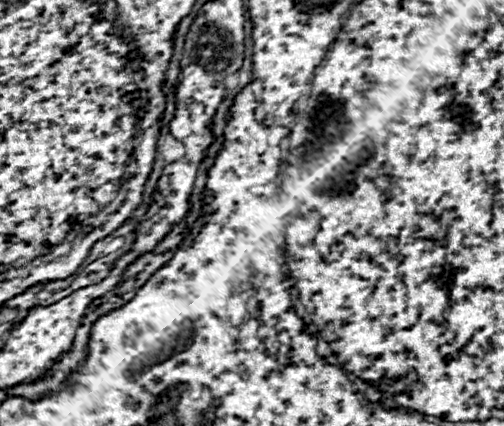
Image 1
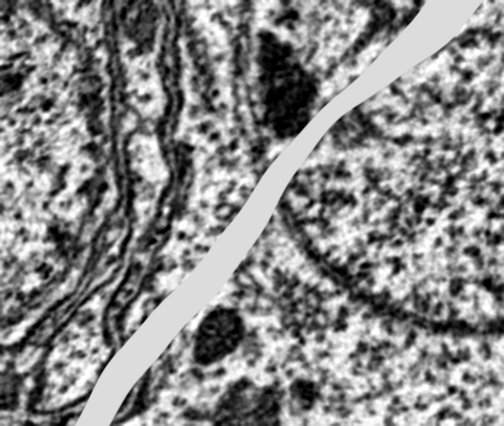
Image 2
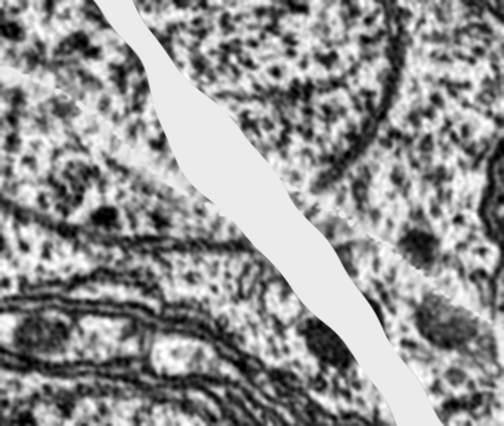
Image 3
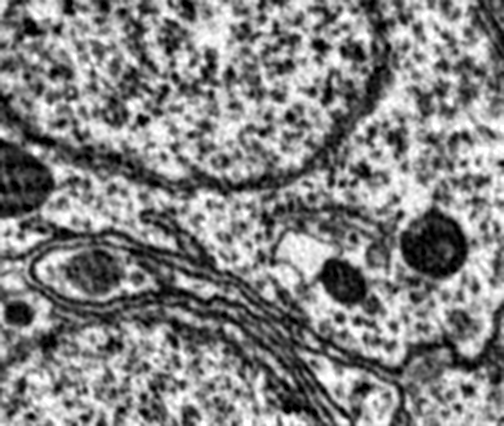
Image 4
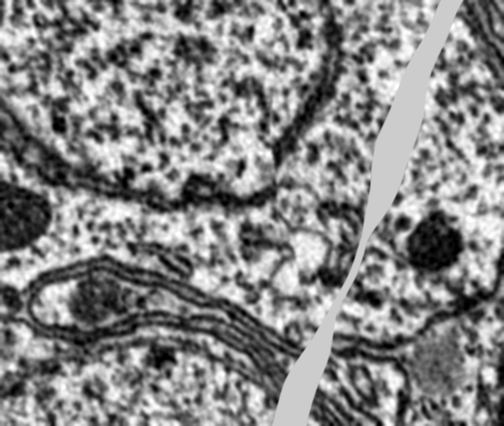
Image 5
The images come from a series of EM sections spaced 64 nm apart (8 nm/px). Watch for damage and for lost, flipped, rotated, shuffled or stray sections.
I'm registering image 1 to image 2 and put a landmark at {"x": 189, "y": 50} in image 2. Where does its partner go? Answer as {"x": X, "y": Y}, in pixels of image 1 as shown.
{"x": 258, "y": 107}

